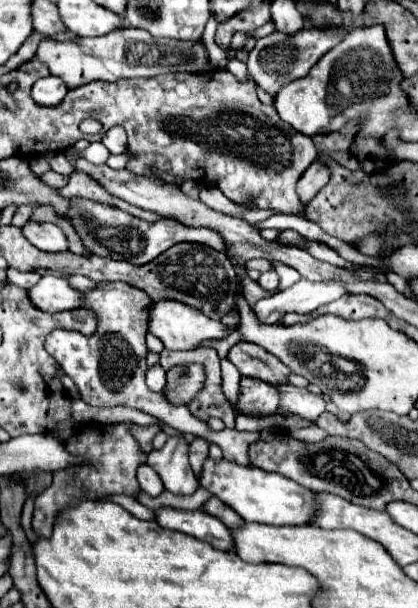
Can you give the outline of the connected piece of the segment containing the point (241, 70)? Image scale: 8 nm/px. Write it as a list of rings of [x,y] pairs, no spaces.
[[[233,58],[228,62],[226,70],[231,72],[240,82],[247,81],[248,71],[246,64],[237,58]]]

